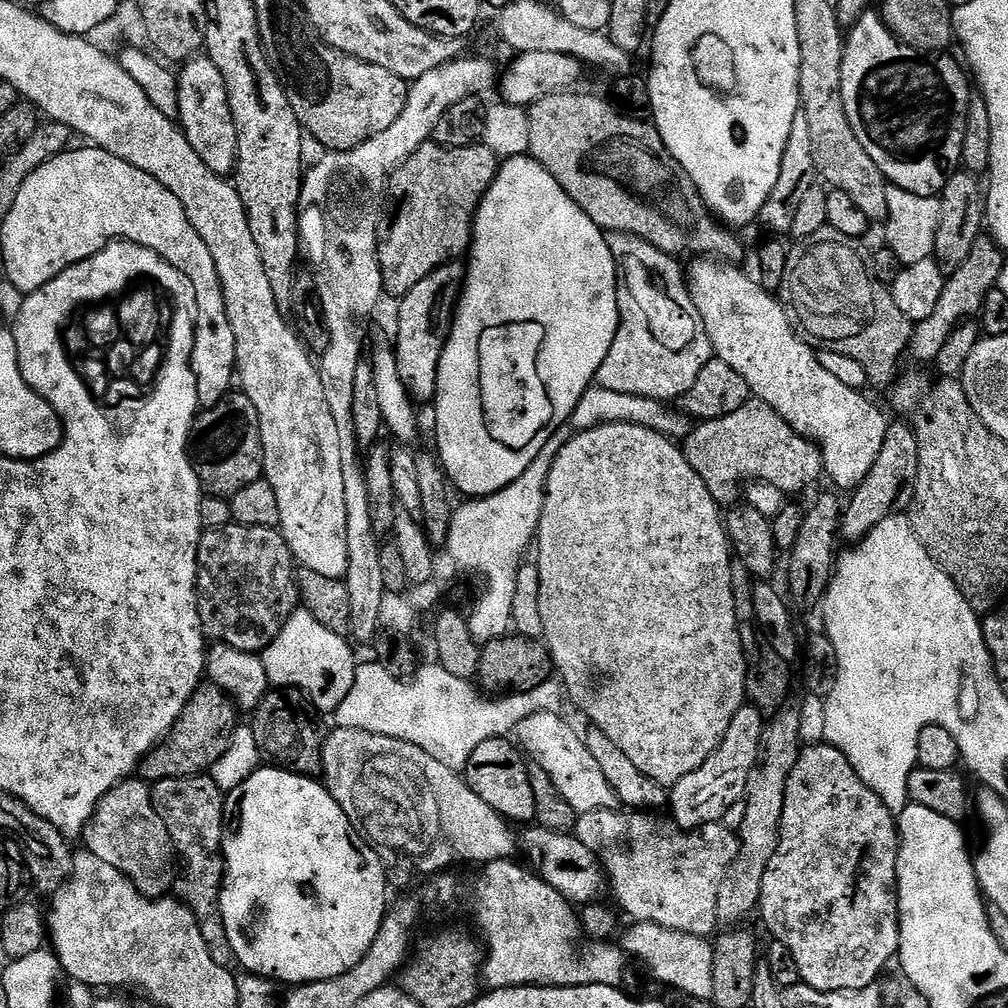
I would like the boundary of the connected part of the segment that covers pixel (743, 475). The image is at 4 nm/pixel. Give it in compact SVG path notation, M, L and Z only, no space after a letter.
M749 402L740 410L727 414L726 417L697 423L689 431L682 447L690 466L694 466L698 476L706 482L706 488L710 490L712 497L721 506L735 505L739 501L736 500L739 496L741 499L740 483L743 480L763 482L774 486L782 494L788 494L788 492L800 492L803 488L810 487L819 476L825 475L824 453L820 451L819 447L808 437L795 432L790 426L790 422L786 422L786 418L778 415L769 404L759 402Z

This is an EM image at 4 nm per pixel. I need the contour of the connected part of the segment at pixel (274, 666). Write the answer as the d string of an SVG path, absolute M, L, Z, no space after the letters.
M297 608L284 623L278 638L261 655L269 685L278 690L298 688L321 713L335 713L337 704L350 694L358 667L348 642L345 637L334 634L334 630L326 630L308 609Z

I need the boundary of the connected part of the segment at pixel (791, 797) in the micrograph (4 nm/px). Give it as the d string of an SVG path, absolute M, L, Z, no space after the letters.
M821 742L807 745L801 751L786 786L785 812L782 814L781 838L777 853L766 868L762 880L758 915L764 919L772 936L792 955L792 964L803 983L818 991L861 991L877 983L888 963L897 959L900 950L900 918L898 915L898 889L896 886L896 863L900 857L900 830L897 817L882 802L882 798L854 770L846 754L835 744Z

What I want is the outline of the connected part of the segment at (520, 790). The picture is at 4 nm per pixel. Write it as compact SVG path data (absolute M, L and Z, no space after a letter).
M497 738L482 742L482 746L478 746L478 750L474 750L470 758L466 779L469 786L478 794L478 798L482 798L482 802L486 802L501 816L511 818L513 821L516 819L532 822L536 818L536 807L528 773L530 764L525 753L510 741L508 738Z

